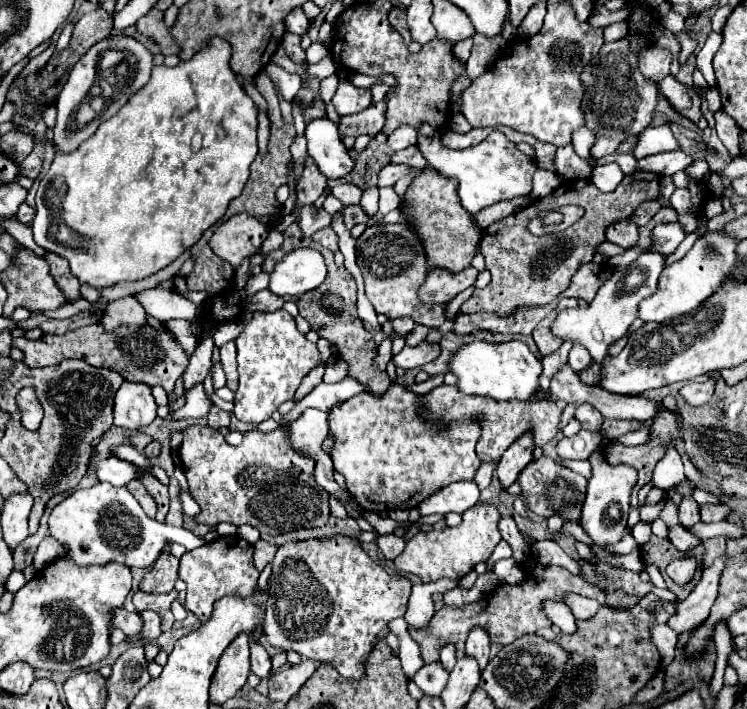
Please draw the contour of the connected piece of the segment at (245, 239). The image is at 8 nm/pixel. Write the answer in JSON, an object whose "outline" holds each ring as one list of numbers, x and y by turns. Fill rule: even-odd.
{"outline":[[240,213,230,217,214,231,210,247,218,257,226,259,234,269,238,269,244,259,256,253,256,249,268,237,268,231,270,229,258,219]]}

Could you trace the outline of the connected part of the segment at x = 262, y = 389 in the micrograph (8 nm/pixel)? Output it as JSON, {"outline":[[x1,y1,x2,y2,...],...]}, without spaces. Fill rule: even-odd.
{"outline":[[286,311,254,313,252,321,244,325,242,335,236,339,236,347,240,387,234,397,234,415,252,425,270,419,282,403,294,399,304,375,322,363,316,345,296,329,294,317]]}

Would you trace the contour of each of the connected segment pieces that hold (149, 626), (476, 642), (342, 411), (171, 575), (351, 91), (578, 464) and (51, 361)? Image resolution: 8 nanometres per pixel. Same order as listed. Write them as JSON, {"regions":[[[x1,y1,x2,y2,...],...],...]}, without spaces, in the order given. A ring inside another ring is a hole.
{"regions":[[[142,611,142,619,144,619,144,625,142,625,142,631,138,633,138,637,142,639,158,639,158,635,162,633,160,631,160,617,156,611]],[[472,627,468,633,468,641,466,641,466,655,476,657,476,661,480,663,480,669,486,667,488,657,490,657,490,637,488,631,480,629,480,627]],[[394,383,384,395,372,395,364,391,340,405,334,405,328,411,330,435,334,437,334,445,330,451,334,469,344,475,348,493,364,511,382,513,390,509,412,509,450,483,474,479,482,463,476,453,476,443,480,439,480,419,452,421,446,425,432,423,428,415,430,413,424,407,422,397,400,383]],[[162,553,152,567,152,571,140,583,140,591,146,593,166,593,174,589,174,581,178,577,178,559,170,553]],[[340,81,336,95,332,97,332,105,340,115,352,115,360,109,366,109,372,103,372,95,368,89,358,89,350,81]],[[564,459,562,465,566,465,566,467,570,467,572,471,584,475,586,479,592,477,592,475,590,475,590,473,592,473,592,471,590,471,590,461,572,461,572,459]],[[86,325,76,331,68,331,66,335,44,335,38,341,18,337,14,339,14,345,24,353,24,363,28,367,48,367,58,365,62,359,82,359,92,367,120,371,126,381,146,383,150,387,162,385,168,393,174,391,174,383,188,365,188,357,176,339,166,329,154,327,120,327,108,333,100,325]]]}

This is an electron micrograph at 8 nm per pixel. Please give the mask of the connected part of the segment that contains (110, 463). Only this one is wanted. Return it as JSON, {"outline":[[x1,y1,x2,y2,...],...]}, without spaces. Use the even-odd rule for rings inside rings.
{"outline":[[108,457,96,463,96,477,98,481,108,481,116,487,124,487,132,479,138,479,138,465,130,461,122,461,118,457]]}

